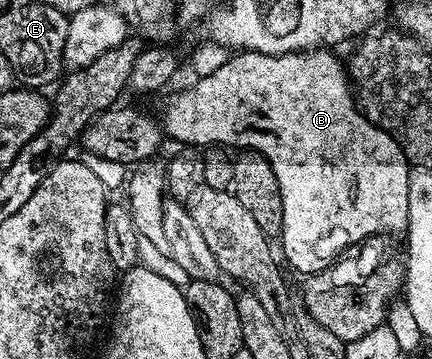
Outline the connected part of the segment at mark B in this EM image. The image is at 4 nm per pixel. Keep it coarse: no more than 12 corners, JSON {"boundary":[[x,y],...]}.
{"boundary":[[328,49],[233,54],[165,105],[256,151],[304,277],[408,225],[410,164]]}

